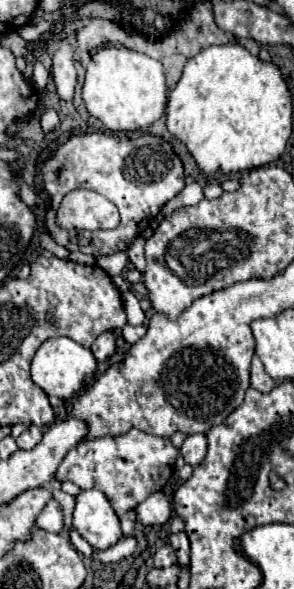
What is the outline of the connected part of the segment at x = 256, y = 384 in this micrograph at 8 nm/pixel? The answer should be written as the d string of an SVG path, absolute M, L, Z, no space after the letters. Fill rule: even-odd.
M254 356L254 358L252 358L250 386L252 386L252 388L256 388L258 392L264 392L264 394L268 394L268 392L276 386L276 382L274 382L266 372L264 372L264 366L262 366L262 362L260 362L260 358L258 358L258 356Z

